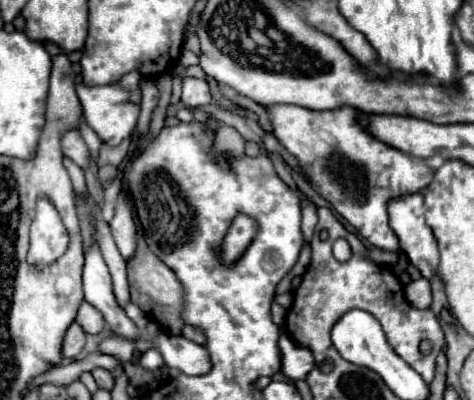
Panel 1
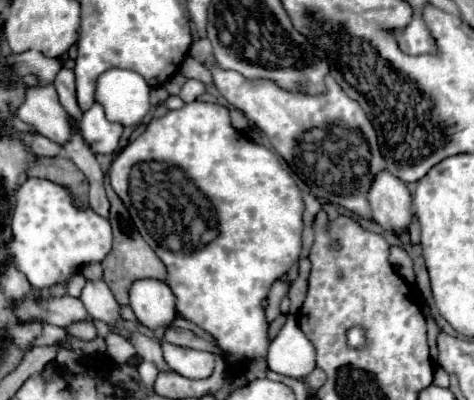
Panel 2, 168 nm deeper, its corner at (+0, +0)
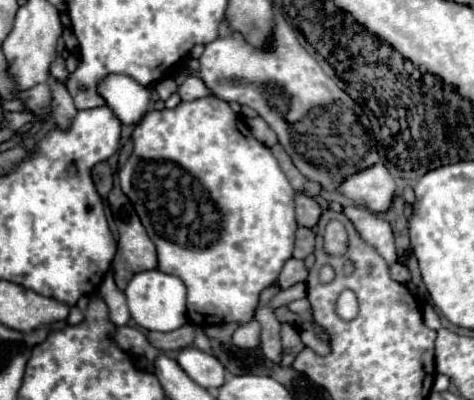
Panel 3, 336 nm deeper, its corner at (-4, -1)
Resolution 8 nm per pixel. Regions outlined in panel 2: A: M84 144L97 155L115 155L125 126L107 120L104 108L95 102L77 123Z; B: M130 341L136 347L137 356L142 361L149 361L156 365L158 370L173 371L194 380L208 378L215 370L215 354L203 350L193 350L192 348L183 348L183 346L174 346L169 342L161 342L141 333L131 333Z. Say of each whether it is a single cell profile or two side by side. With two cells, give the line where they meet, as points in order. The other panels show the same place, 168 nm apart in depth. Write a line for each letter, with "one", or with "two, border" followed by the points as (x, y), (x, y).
A: one
B: two, border (161, 342), (160, 347), (163, 359), (168, 369)

